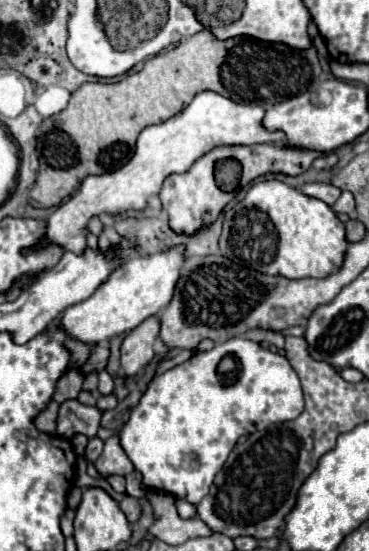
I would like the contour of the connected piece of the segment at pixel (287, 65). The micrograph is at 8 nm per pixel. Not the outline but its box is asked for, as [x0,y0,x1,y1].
[28,22,322,208]

